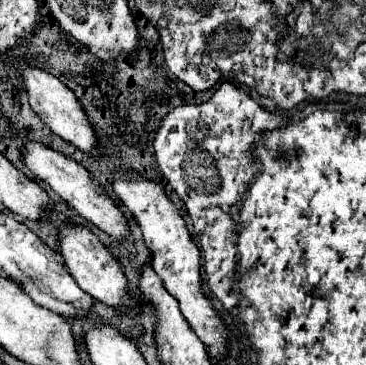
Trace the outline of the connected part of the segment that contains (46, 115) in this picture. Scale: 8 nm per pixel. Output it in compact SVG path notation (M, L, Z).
M26 65L20 73L22 73L22 83L24 83L24 89L26 89L26 95L28 95L28 101L30 101L30 107L34 109L34 113L58 137L70 141L72 145L76 145L84 153L92 153L94 151L94 145L96 145L96 139L94 139L92 127L90 127L90 123L88 123L88 119L84 115L84 109L78 103L78 99L74 97L74 93L64 83L60 83L54 75L46 73L46 71L38 69L38 67Z

